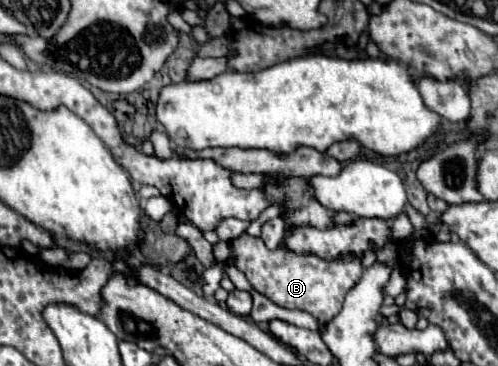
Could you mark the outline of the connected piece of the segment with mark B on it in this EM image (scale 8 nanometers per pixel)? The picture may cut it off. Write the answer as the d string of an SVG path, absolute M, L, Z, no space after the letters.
M247 233L231 241L231 257L235 259L235 267L245 273L255 291L259 291L279 307L311 313L321 327L335 315L339 315L347 291L361 279L363 273L361 259L357 255L347 253L339 259L323 259L313 253L295 253L283 243L275 251L271 251L265 247L261 237L251 237Z

